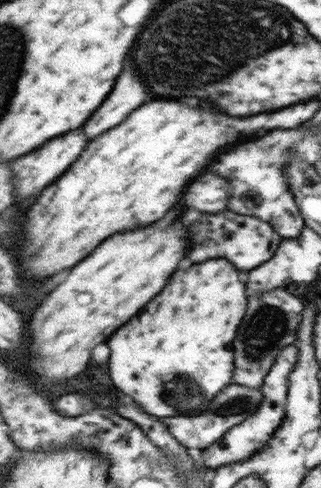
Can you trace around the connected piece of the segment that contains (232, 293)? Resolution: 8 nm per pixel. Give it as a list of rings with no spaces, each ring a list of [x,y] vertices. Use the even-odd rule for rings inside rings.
[[[225,258],[177,270],[137,318],[111,334],[109,374],[115,386],[153,416],[205,412],[205,406],[233,382],[233,340],[247,310],[245,292],[237,268]]]

